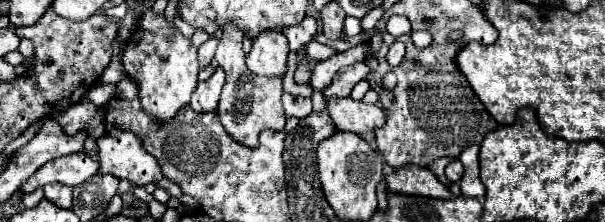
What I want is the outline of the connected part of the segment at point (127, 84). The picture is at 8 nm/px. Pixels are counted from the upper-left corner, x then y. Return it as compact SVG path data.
M123 77L121 83L117 85L117 95L127 97L127 99L135 99L137 97L137 83L133 83L133 79L129 79L129 77Z

